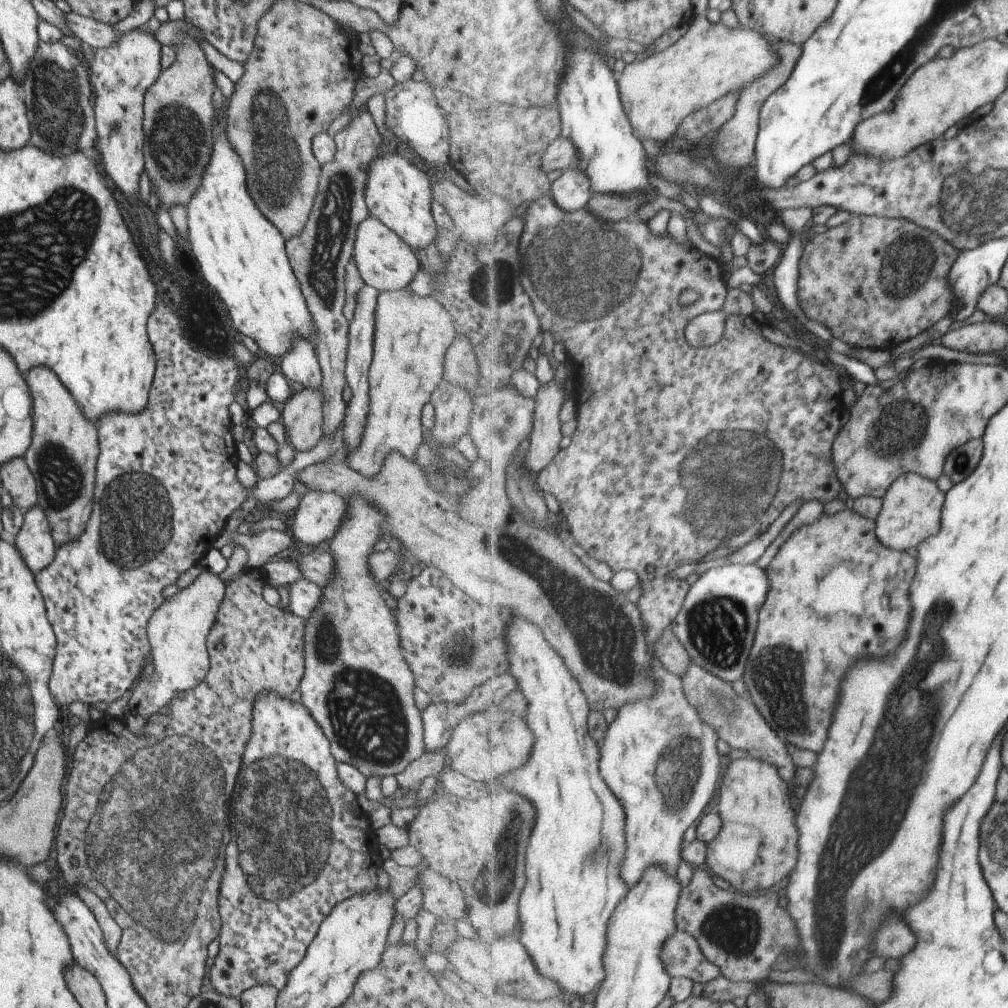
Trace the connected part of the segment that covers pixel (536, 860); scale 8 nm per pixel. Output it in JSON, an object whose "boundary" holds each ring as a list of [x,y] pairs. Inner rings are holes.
{"boundary":[[[519,616],[512,618],[512,620],[513,622],[509,624],[507,634],[505,634],[504,638],[506,641],[506,655],[510,661],[509,674],[514,676],[521,692],[527,697],[529,718],[526,721],[529,722],[528,725],[534,732],[535,738],[537,738],[537,742],[535,742],[535,758],[531,758],[531,762],[527,762],[527,766],[523,766],[523,770],[516,770],[513,773],[509,773],[505,777],[501,777],[498,782],[503,784],[507,789],[517,792],[518,795],[521,794],[523,798],[529,798],[535,804],[535,810],[537,810],[537,818],[535,818],[537,822],[533,826],[531,842],[529,842],[529,848],[527,848],[527,878],[529,878],[529,882],[527,882],[527,890],[523,890],[523,902],[521,902],[523,934],[521,934],[520,939],[525,944],[525,948],[529,950],[529,954],[533,956],[535,964],[539,966],[540,973],[543,973],[544,977],[549,977],[557,981],[564,988],[562,997],[570,996],[573,998],[580,995],[585,996],[585,994],[589,994],[593,990],[598,990],[599,986],[602,985],[603,979],[606,977],[606,966],[603,964],[603,956],[605,956],[605,946],[607,946],[610,918],[613,917],[618,906],[622,904],[627,893],[630,892],[630,886],[622,875],[628,847],[626,839],[627,815],[622,802],[606,783],[606,779],[602,777],[601,745],[597,744],[597,741],[590,733],[589,718],[591,702],[585,690],[583,690],[582,684],[566,665],[562,654],[559,654],[546,639],[545,632],[540,626],[537,626],[529,619],[519,618]]]}

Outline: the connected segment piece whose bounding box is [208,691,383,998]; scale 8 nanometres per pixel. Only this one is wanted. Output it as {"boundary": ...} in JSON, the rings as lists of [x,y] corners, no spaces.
{"boundary":[[[273,691],[259,693],[252,704],[250,735],[240,761],[239,772],[231,789],[230,813],[228,814],[230,839],[224,849],[224,869],[218,888],[218,913],[221,924],[220,933],[216,939],[219,943],[219,952],[214,957],[213,965],[208,972],[209,988],[215,989],[219,994],[235,998],[239,998],[241,992],[255,984],[269,985],[276,988],[278,992],[282,991],[288,974],[305,956],[305,949],[315,938],[322,920],[338,902],[363,891],[375,889],[377,886],[375,870],[379,870],[383,861],[379,855],[378,840],[370,826],[367,813],[359,808],[356,796],[339,782],[329,741],[301,703],[294,703],[289,698],[280,697]]]}

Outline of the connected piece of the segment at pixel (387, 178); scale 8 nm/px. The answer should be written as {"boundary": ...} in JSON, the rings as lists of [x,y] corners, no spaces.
{"boundary":[[[395,152],[378,154],[366,170],[363,198],[368,214],[378,218],[411,248],[422,249],[435,239],[437,226],[431,218],[432,191],[425,172]]]}

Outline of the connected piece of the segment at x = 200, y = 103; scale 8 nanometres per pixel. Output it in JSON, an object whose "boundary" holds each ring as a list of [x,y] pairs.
{"boundary":[[[185,19],[167,20],[160,23],[152,33],[163,47],[171,47],[174,50],[175,58],[167,68],[161,70],[155,82],[144,92],[142,106],[143,170],[147,172],[150,186],[155,187],[158,202],[162,202],[168,211],[173,203],[183,203],[185,206],[190,201],[191,195],[199,184],[202,172],[207,166],[211,154],[212,120],[215,112],[211,95],[215,87],[210,64],[199,46],[204,36],[196,26]]]}

